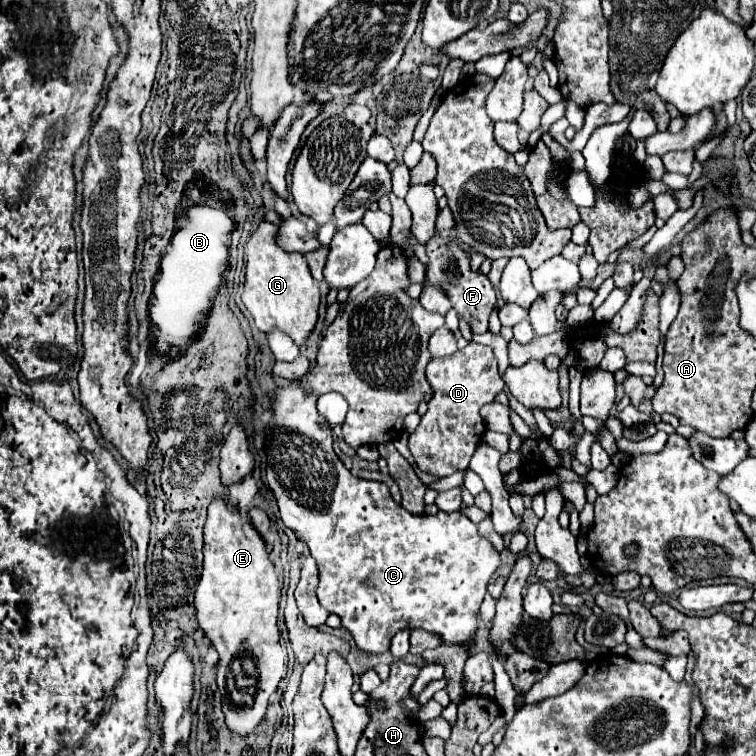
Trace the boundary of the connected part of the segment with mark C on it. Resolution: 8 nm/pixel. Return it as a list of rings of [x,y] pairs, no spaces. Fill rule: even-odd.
[[[301,381],[293,383],[291,387],[279,387],[273,399],[273,421],[271,425],[265,429],[267,433],[267,441],[265,441],[265,451],[267,451],[267,485],[269,489],[275,493],[277,497],[277,505],[281,511],[281,521],[293,529],[297,533],[297,537],[301,537],[311,551],[311,557],[317,561],[319,567],[319,587],[317,587],[317,597],[319,601],[335,615],[341,617],[341,625],[351,631],[355,643],[359,649],[369,651],[369,653],[383,653],[389,647],[391,637],[399,631],[399,629],[425,629],[431,633],[441,635],[441,639],[445,643],[465,643],[471,645],[475,631],[477,631],[477,611],[479,605],[483,601],[483,595],[487,593],[487,583],[493,577],[495,569],[499,567],[499,553],[493,549],[493,545],[483,539],[477,533],[477,525],[471,523],[461,511],[453,511],[453,513],[445,513],[439,511],[437,515],[429,517],[429,515],[411,515],[409,511],[405,511],[401,505],[397,505],[389,493],[389,487],[385,483],[377,483],[377,481],[367,481],[367,479],[359,479],[353,477],[345,465],[339,461],[339,457],[333,451],[333,437],[329,433],[329,429],[325,427],[325,423],[321,421],[321,417],[317,415],[315,409],[315,397],[305,397],[303,389],[301,389]]]

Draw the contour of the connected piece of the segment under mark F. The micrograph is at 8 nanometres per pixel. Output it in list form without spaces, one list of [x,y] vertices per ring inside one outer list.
[[[437,233],[435,237],[431,237],[427,241],[425,247],[427,247],[429,263],[427,263],[427,273],[425,273],[423,285],[441,289],[447,295],[447,299],[451,301],[451,307],[457,311],[457,315],[469,323],[473,333],[477,333],[477,335],[487,333],[489,315],[495,309],[495,301],[497,301],[497,293],[495,293],[491,281],[487,279],[487,275],[471,269],[469,253],[461,247],[461,243],[455,237],[443,237]]]

